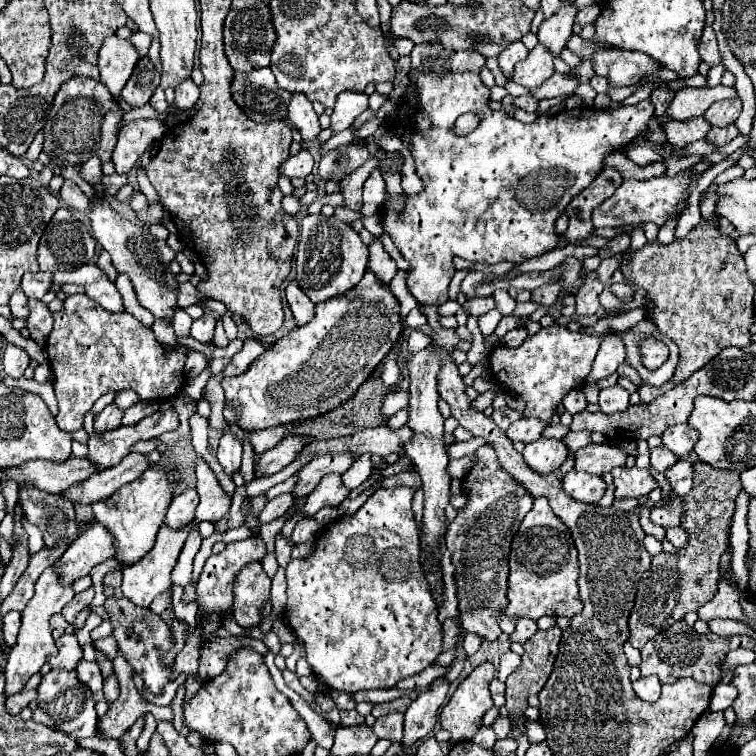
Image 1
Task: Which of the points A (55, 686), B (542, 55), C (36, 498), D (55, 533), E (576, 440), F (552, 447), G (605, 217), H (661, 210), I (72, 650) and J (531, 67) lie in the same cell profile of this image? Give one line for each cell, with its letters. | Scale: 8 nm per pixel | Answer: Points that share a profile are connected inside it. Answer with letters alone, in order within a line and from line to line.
A
B J
C D
E
F
G H
I

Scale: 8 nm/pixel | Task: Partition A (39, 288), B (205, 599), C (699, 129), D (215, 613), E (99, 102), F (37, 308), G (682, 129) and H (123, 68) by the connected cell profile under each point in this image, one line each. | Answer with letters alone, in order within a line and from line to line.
A
B D
C G
E
F
H

